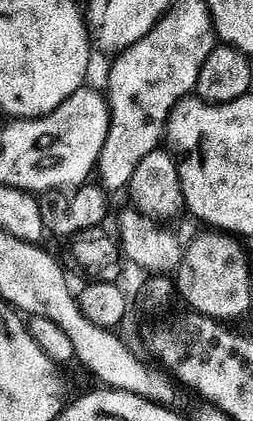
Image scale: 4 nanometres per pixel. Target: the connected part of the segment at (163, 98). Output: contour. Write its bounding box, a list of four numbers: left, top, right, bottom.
[95,33,217,191]

